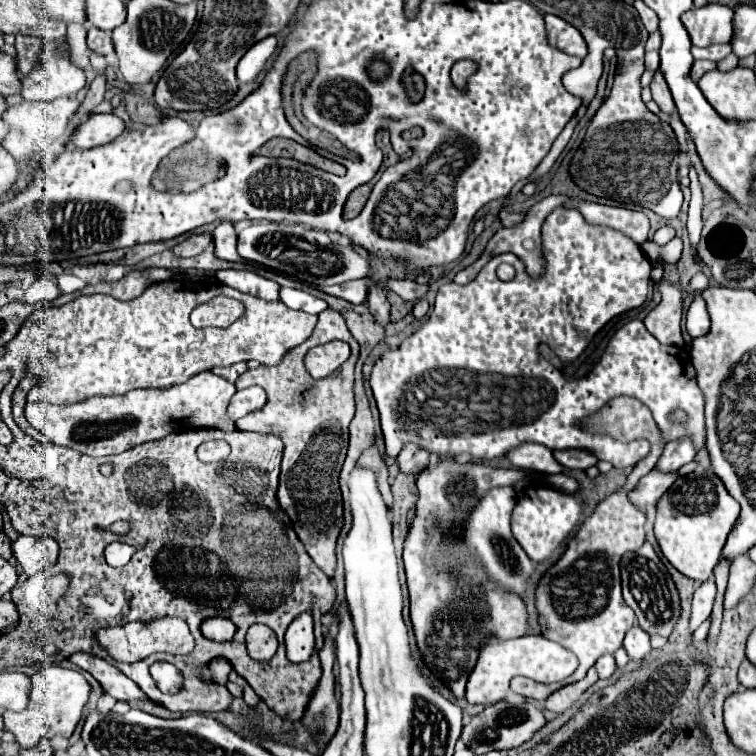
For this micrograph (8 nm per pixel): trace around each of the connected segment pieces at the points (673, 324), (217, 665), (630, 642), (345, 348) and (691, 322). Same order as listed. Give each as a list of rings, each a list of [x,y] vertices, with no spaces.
[[[660,282],[662,302],[648,312],[644,324],[652,336],[656,336],[662,344],[674,344],[678,348],[684,346],[682,332],[680,332],[680,318],[682,318],[682,292],[678,286]]]
[[[217,657],[210,662],[210,668],[219,684],[225,685],[228,681],[228,674],[232,670],[231,664],[222,657]]]
[[[634,624],[626,636],[624,636],[624,648],[628,652],[628,656],[636,662],[642,662],[642,658],[646,658],[650,654],[650,640],[648,640],[648,634],[638,626]]]
[[[332,340],[320,346],[314,346],[304,364],[310,375],[315,379],[322,379],[334,372],[340,364],[344,364],[350,356],[350,346],[340,340]]]
[[[696,296],[688,308],[688,316],[686,316],[686,330],[692,338],[698,338],[702,334],[706,334],[710,328],[710,318],[706,312],[706,302],[702,296]]]

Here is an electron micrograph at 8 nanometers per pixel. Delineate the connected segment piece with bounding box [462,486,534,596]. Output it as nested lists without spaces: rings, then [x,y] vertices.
[[[512,486],[490,490],[482,498],[482,502],[472,510],[462,536],[464,536],[466,550],[472,552],[478,558],[478,562],[482,562],[482,566],[488,570],[494,582],[500,582],[500,586],[514,590],[516,594],[522,596],[526,582],[534,570],[534,564],[510,532],[510,516],[514,506],[516,506],[516,492]]]

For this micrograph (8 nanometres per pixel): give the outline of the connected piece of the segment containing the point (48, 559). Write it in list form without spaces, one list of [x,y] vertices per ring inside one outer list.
[[[18,536],[18,540],[12,542],[12,556],[28,576],[34,576],[48,564],[56,562],[58,544],[54,542],[54,538]]]

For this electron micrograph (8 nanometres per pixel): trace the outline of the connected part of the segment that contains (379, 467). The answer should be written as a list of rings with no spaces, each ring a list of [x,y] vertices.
[[[372,446],[370,450],[366,450],[358,462],[360,462],[360,466],[370,468],[376,474],[378,490],[382,492],[382,498],[384,498],[384,502],[388,506],[388,512],[392,512],[392,492],[390,492],[390,484],[388,484],[388,468],[386,468],[386,462],[380,456],[378,448]]]

